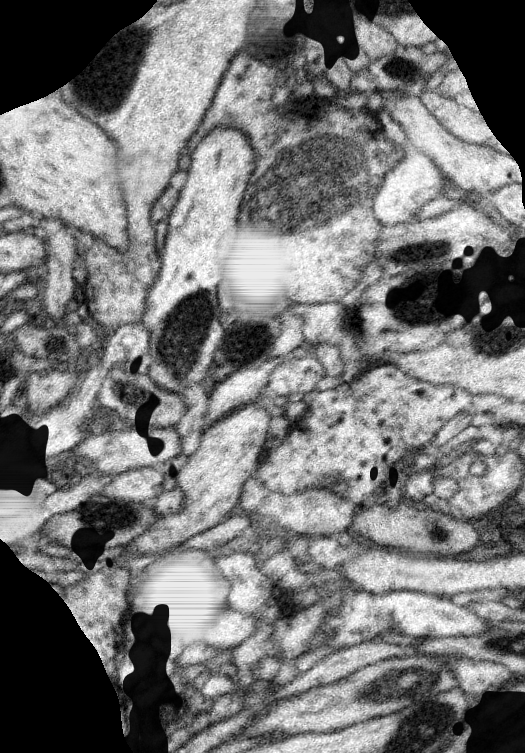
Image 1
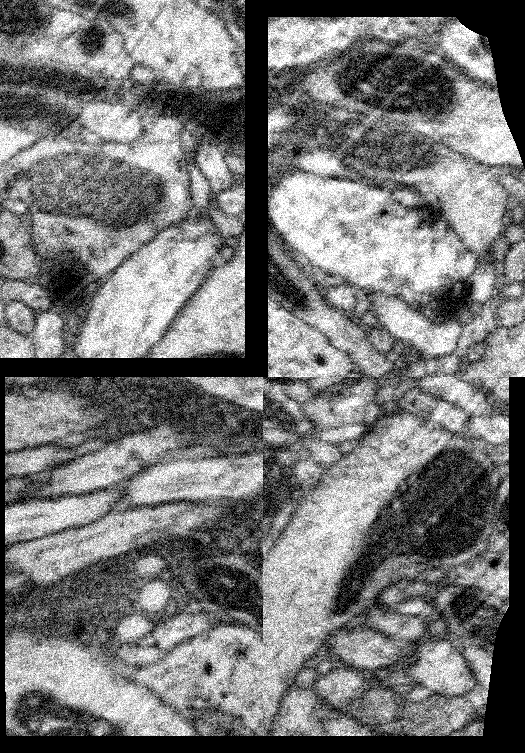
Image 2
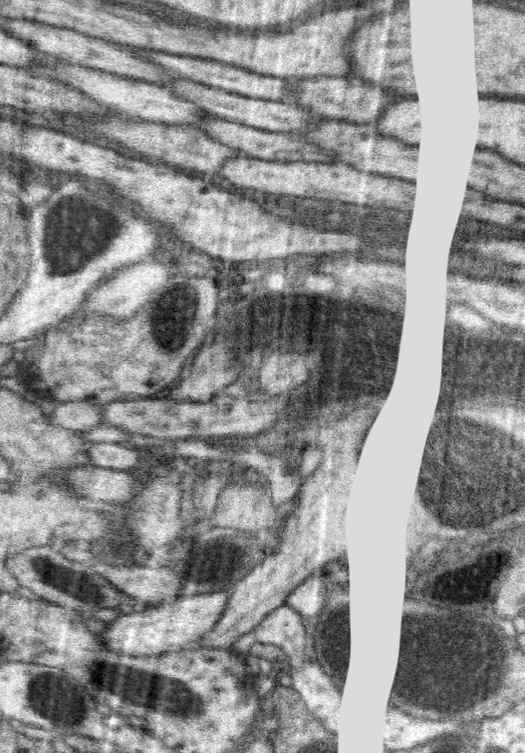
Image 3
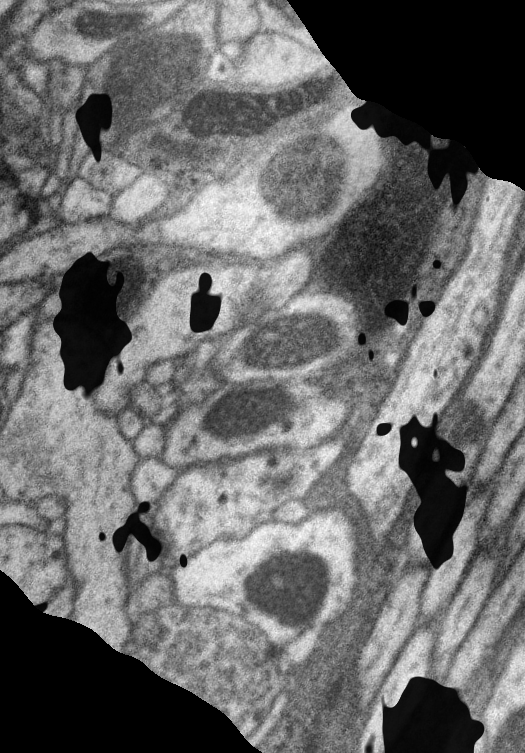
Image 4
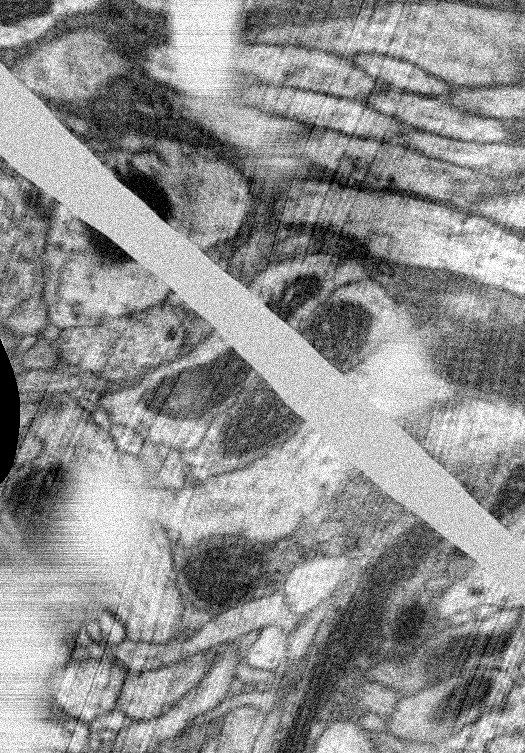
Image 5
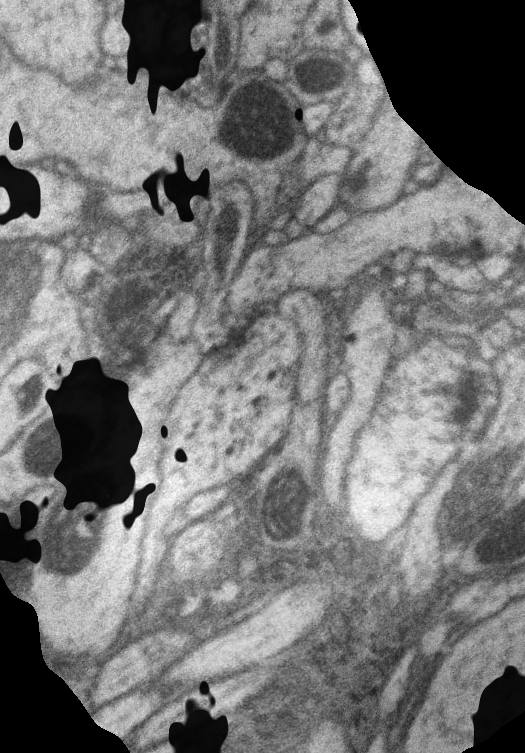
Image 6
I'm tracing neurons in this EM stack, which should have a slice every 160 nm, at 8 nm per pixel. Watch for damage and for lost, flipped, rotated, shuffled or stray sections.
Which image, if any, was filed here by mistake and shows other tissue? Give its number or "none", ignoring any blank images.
none

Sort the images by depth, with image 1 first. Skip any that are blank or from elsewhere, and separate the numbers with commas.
1, 6, 2, 5, 4, 3

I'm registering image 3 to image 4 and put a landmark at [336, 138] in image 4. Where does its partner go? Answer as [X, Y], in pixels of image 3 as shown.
[519, 473]

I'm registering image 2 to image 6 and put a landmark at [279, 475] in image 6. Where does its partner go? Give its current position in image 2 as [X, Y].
[225, 597]

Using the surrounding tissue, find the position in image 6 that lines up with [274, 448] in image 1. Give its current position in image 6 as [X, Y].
[257, 331]

